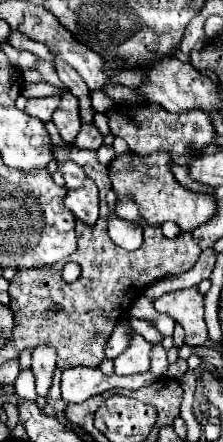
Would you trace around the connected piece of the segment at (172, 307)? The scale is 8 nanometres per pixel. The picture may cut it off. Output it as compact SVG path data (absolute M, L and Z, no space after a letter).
M195 286L163 294L155 300L155 310L169 314L185 328L187 346L203 346L207 342L207 326L203 320L203 294Z

